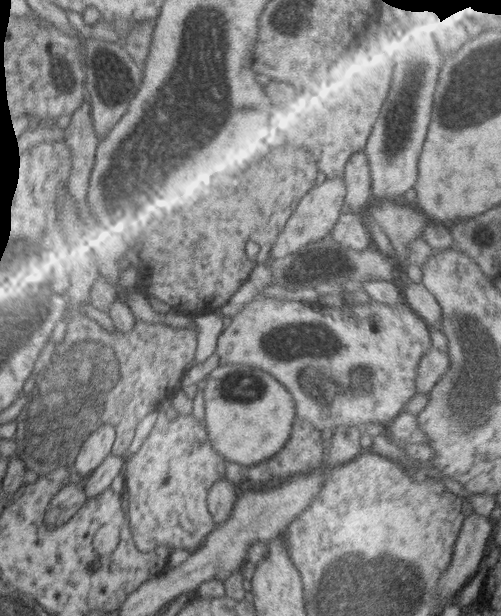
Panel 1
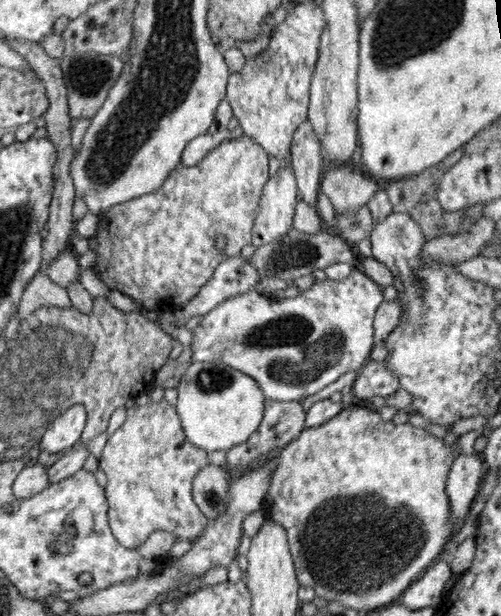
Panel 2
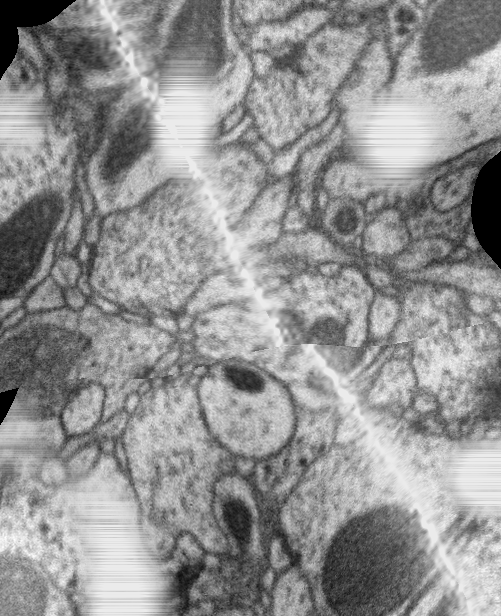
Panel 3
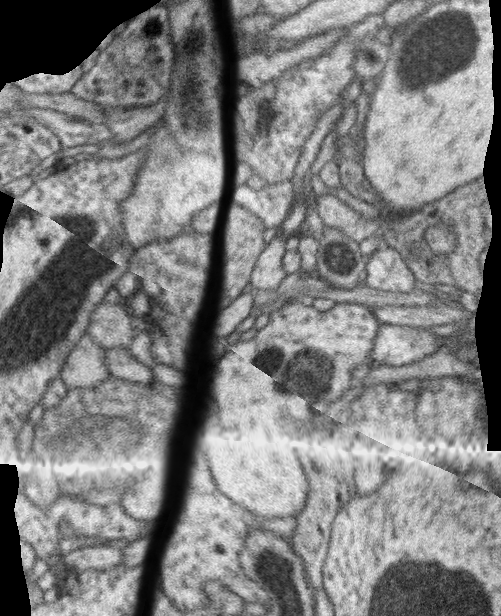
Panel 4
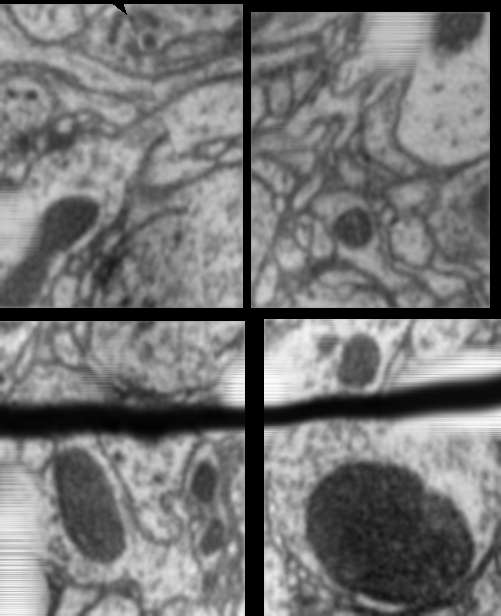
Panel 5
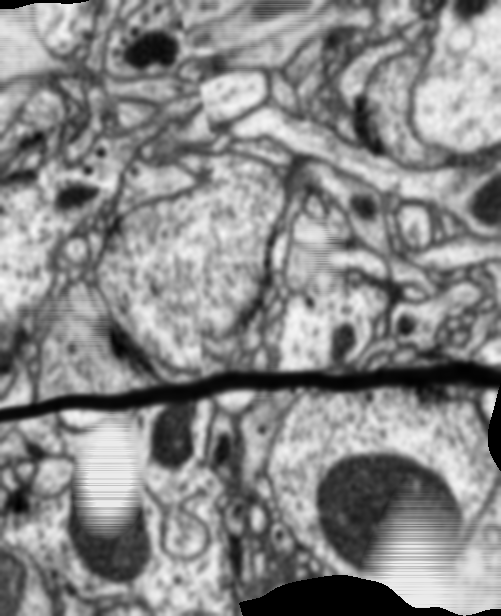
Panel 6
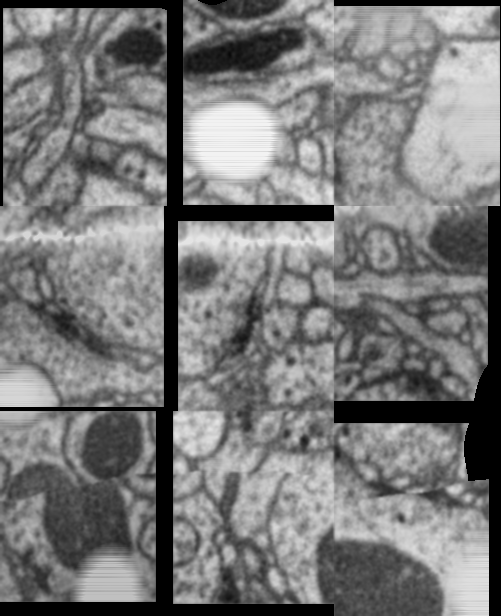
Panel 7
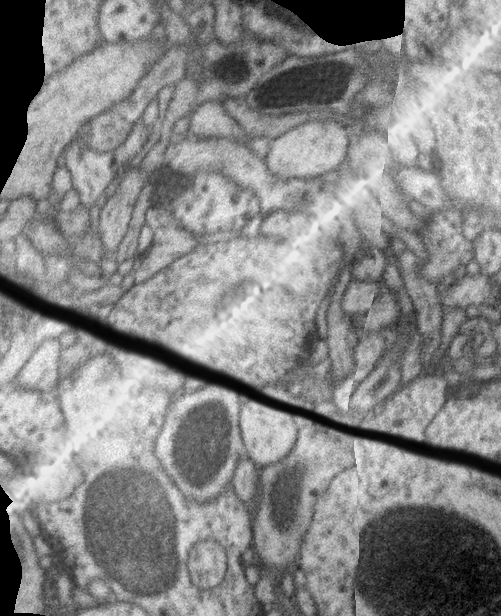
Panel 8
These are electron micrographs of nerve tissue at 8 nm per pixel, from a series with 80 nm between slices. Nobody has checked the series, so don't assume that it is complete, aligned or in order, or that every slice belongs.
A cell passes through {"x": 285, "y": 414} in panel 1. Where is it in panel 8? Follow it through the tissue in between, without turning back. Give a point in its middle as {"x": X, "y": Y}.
{"x": 268, "y": 429}

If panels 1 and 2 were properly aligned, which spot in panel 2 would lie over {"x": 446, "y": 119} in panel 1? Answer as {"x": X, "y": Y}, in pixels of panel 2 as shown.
{"x": 373, "y": 69}

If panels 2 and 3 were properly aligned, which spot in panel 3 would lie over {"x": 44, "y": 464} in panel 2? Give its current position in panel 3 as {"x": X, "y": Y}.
{"x": 67, "y": 452}

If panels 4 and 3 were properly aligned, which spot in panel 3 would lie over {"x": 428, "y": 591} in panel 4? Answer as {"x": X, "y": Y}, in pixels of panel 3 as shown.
{"x": 394, "y": 534}

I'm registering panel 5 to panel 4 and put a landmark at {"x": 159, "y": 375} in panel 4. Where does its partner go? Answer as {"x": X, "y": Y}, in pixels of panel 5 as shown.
{"x": 94, "y": 366}

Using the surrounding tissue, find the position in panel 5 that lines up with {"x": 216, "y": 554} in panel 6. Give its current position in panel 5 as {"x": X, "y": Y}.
{"x": 194, "y": 545}

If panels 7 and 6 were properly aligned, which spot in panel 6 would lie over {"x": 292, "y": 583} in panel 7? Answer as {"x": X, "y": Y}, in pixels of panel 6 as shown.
{"x": 301, "y": 530}

